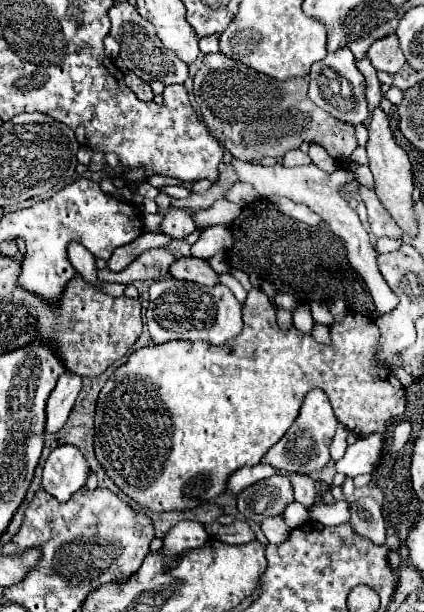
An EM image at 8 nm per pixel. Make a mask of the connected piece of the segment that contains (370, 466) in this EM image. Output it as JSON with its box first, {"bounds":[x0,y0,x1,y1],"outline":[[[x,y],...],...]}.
{"bounds":[334,434,382,478],"outline":[[[378,434],[368,438],[358,438],[356,444],[348,446],[346,454],[334,464],[336,472],[344,476],[356,478],[362,474],[370,474],[382,458],[382,438]]]}

